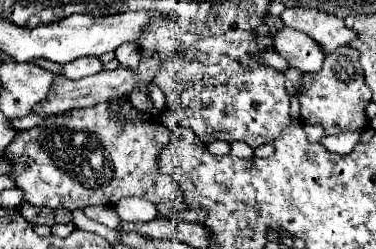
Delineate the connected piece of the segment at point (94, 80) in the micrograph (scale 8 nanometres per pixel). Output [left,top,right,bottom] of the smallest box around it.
[33,55,161,117]

